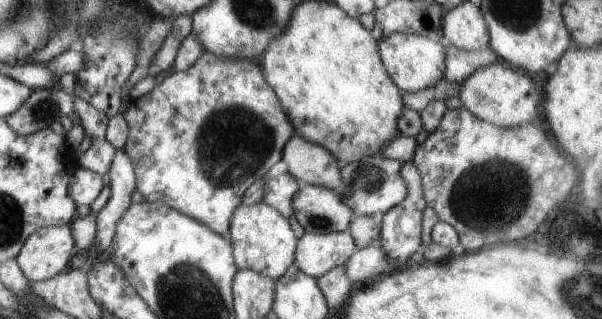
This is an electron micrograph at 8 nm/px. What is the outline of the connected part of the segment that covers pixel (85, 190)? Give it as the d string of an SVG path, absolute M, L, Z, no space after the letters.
M78 167L69 184L69 196L76 206L89 206L93 204L101 190L103 190L103 177L96 172Z

